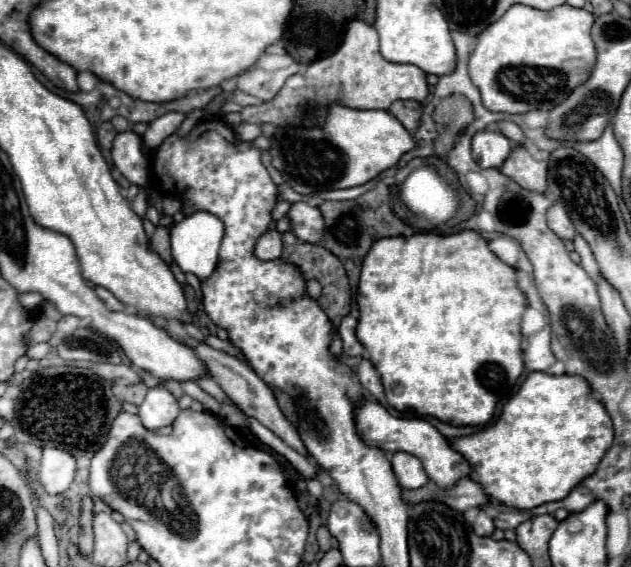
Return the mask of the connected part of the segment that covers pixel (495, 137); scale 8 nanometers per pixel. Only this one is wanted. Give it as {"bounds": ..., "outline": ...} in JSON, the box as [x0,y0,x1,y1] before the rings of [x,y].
{"bounds":[471,131,511,167],"outline":[[[479,131],[471,139],[473,159],[479,167],[501,167],[501,163],[509,157],[511,141],[499,131]]]}

